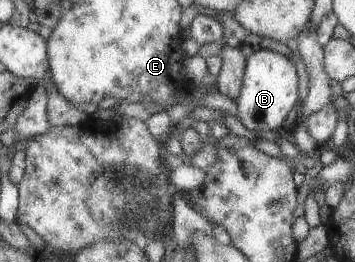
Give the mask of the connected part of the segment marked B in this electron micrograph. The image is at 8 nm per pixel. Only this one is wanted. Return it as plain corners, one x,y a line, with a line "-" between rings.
259,49
247,57
244,85
236,99
241,123
250,131
277,131
298,103
298,69
290,57

